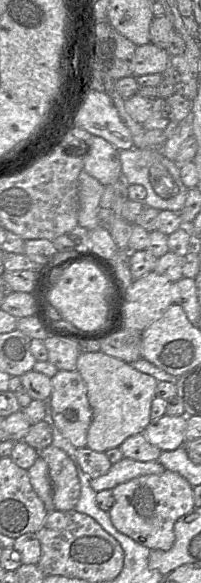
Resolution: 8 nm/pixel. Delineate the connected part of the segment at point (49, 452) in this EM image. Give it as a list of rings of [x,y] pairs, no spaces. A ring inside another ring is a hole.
[[[53,445],[37,451],[48,464],[54,510],[74,510],[81,486],[73,461],[65,451]]]

